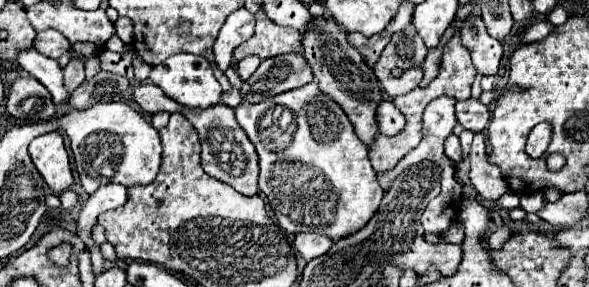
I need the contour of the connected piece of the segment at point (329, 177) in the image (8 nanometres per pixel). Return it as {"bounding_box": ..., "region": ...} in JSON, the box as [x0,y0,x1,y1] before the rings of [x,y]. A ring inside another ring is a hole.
{"bounding_box":[236,83,382,241],"region":[[[316,83],[268,97],[260,103],[244,101],[236,119],[258,153],[258,187],[266,195],[280,227],[288,233],[314,229],[338,241],[362,229],[376,213],[382,187],[368,159],[368,147],[356,137],[350,119]],[[280,107],[294,115],[296,127],[280,127]]]}

